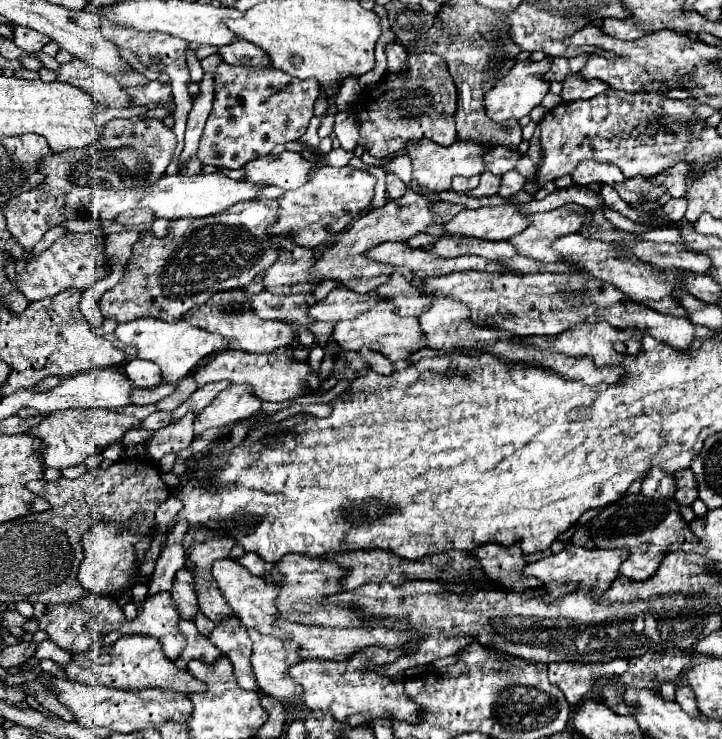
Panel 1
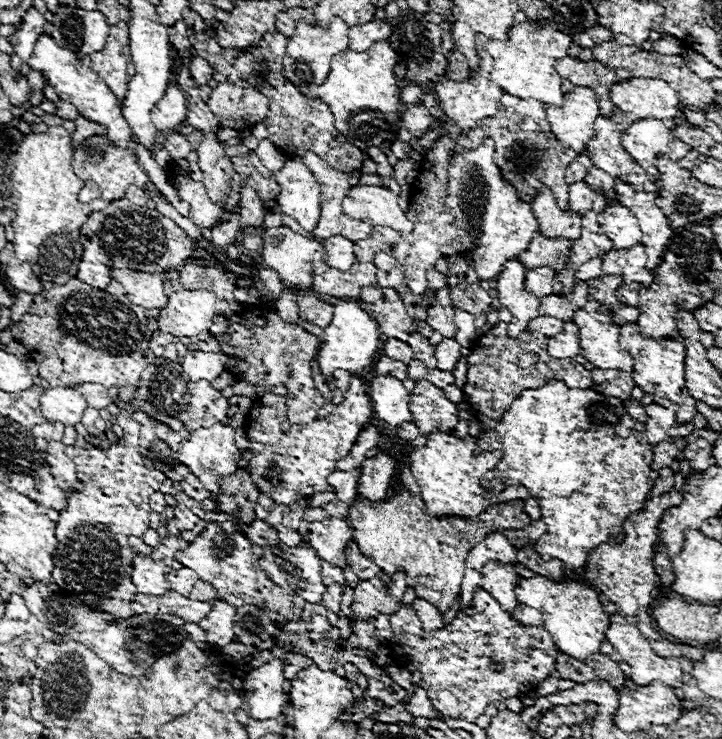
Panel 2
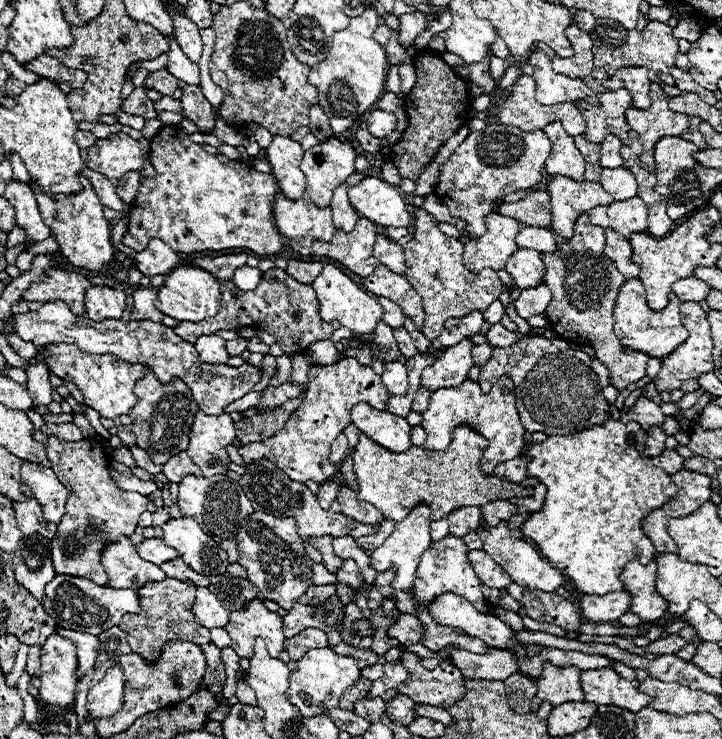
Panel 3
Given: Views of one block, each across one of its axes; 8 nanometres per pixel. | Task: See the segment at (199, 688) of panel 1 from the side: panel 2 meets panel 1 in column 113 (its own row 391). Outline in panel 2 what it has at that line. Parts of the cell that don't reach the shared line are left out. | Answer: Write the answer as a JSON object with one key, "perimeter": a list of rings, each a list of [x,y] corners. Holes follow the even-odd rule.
{"perimeter":[[[636,322],[632,324],[622,324],[620,328],[620,344],[626,352],[632,354],[634,358],[634,380],[636,386],[640,386],[644,392],[666,398],[670,402],[674,402],[678,406],[676,410],[676,418],[680,418],[678,422],[690,422],[696,414],[696,400],[688,394],[686,386],[684,386],[684,366],[686,358],[686,344],[682,336],[676,338],[644,338],[640,334],[640,328]]]}

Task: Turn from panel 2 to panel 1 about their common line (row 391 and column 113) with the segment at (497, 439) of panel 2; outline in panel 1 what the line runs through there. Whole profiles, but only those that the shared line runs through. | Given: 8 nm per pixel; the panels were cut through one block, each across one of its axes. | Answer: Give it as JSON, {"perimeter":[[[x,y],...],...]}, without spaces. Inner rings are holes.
{"perimeter":[[[98,522],[84,534],[84,560],[78,570],[78,580],[84,588],[88,588],[94,594],[118,594],[124,588],[130,588],[136,578],[134,568],[134,544],[138,542],[136,534],[130,534],[126,530],[128,526],[122,524],[102,524]]]}

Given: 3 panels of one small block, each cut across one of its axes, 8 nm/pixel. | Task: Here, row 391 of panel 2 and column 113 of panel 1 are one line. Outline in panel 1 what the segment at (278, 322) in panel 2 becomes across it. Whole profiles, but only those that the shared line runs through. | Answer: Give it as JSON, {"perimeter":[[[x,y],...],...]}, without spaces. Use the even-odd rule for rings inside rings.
{"perimeter":[[[250,200],[238,202],[220,214],[208,216],[204,220],[172,220],[168,234],[158,238],[152,230],[142,230],[142,236],[132,248],[132,258],[126,264],[126,280],[118,282],[101,297],[99,306],[104,318],[114,318],[116,322],[136,320],[140,316],[160,318],[164,322],[182,320],[192,308],[206,304],[212,294],[248,286],[254,276],[262,274],[276,260],[276,246],[268,244],[266,228],[276,220],[276,200]]]}

